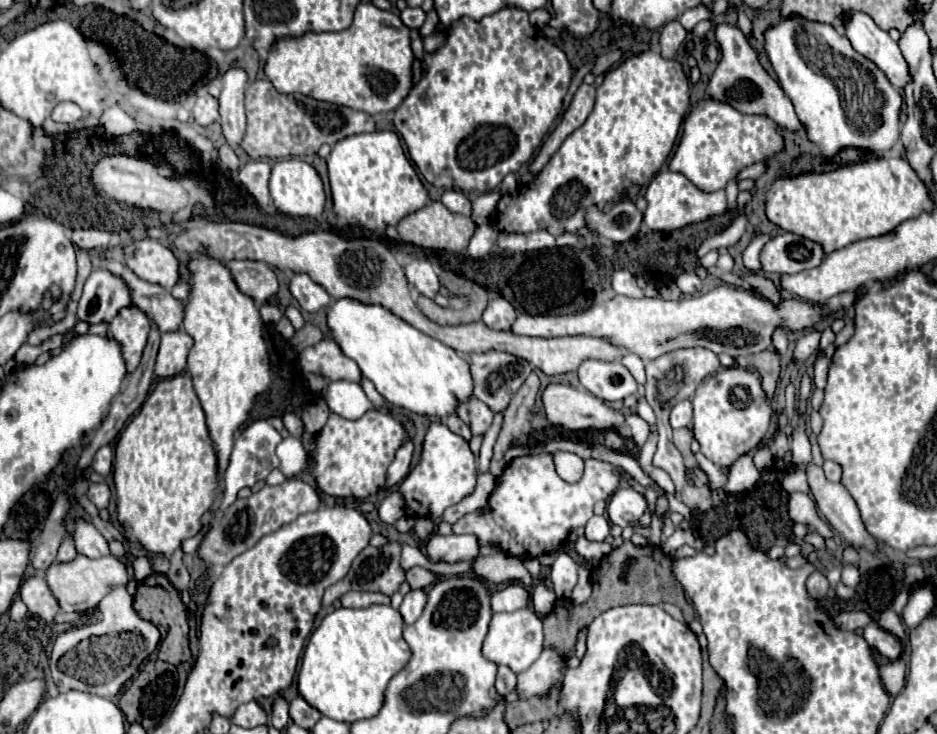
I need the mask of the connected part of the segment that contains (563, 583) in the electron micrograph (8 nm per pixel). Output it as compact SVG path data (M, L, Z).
M566 551L556 553L556 559L550 571L550 581L558 599L568 599L572 595L572 589L578 583L578 567Z

